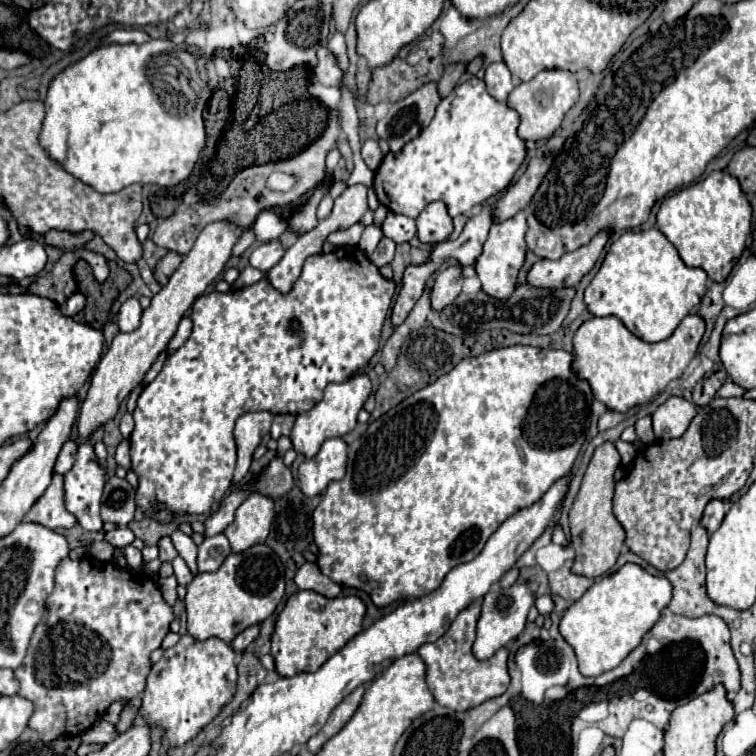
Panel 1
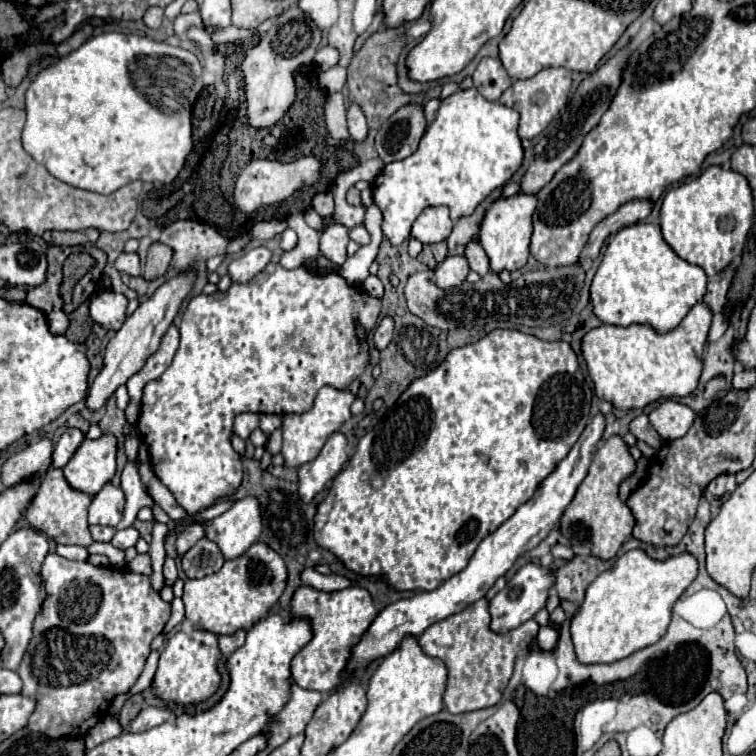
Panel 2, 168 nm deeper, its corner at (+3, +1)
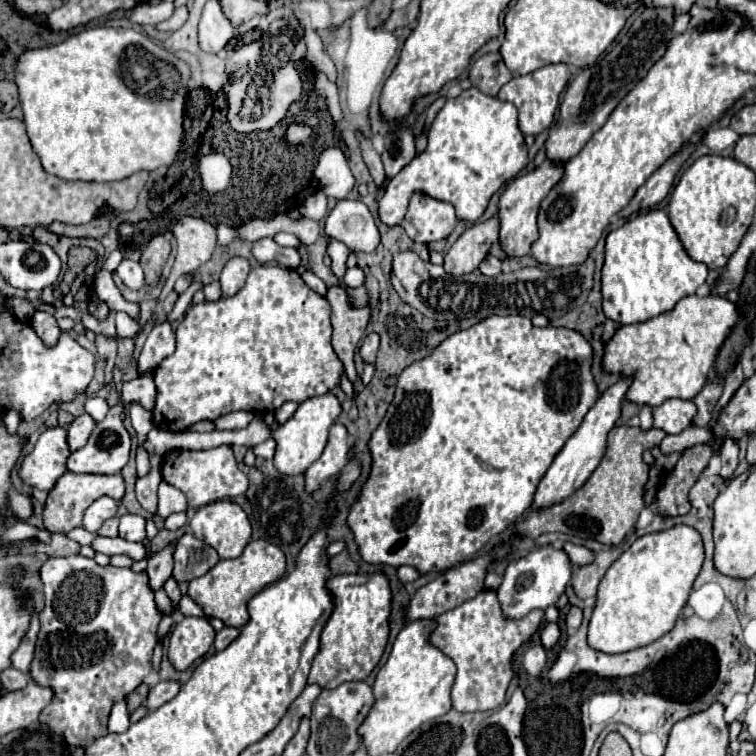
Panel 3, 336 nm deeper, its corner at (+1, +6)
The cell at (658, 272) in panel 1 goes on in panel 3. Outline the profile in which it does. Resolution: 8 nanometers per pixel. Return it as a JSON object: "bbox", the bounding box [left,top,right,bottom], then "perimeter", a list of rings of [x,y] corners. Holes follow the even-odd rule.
{"bbox":[601,209,707,325],"perimeter":[[[653,209],[625,221],[617,231],[607,235],[601,275],[603,313],[621,325],[647,321],[671,311],[683,297],[695,295],[705,279],[707,265],[687,255],[669,215],[661,209]]]}

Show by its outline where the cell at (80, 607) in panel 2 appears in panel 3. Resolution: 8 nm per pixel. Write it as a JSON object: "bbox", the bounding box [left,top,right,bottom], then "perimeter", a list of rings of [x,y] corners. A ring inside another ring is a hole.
{"bbox":[31,557,161,747],"perimeter":[[[53,557],[41,567],[45,607],[39,613],[41,631],[37,637],[35,659],[31,663],[31,677],[39,685],[53,689],[53,701],[43,709],[39,721],[55,729],[69,745],[87,747],[99,737],[107,735],[107,719],[111,707],[133,693],[151,671],[151,657],[157,643],[157,625],[161,613],[157,611],[151,589],[147,589],[147,573],[133,573],[121,567],[101,567],[93,559]]]}

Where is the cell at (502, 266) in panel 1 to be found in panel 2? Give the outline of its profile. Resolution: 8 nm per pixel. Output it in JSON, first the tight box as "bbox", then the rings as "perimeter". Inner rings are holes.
{"bbox":[479,194,537,274],"perimeter":[[[515,194],[511,198],[501,198],[491,204],[487,210],[483,222],[481,222],[481,232],[479,232],[479,242],[483,250],[489,256],[491,272],[501,274],[503,270],[519,270],[527,264],[529,258],[529,236],[531,236],[531,216],[535,212],[537,198],[529,194]]]}

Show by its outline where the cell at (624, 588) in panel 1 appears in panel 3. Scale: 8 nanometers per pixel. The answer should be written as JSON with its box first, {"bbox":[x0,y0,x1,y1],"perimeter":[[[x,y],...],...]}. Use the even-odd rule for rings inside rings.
{"bbox":[589,525,703,653],"perimeter":[[[673,525],[671,529],[639,537],[605,573],[599,591],[597,603],[589,621],[589,645],[603,653],[625,653],[631,649],[645,647],[669,633],[675,627],[675,621],[681,609],[687,603],[693,581],[703,565],[703,541],[699,533],[689,525]]]}

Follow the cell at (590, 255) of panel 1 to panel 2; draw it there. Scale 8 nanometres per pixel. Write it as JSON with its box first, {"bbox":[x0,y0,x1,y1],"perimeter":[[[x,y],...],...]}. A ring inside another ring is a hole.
{"bbox":[581,200,653,260],"perimeter":[[[633,200],[633,202],[627,202],[625,206],[621,206],[615,214],[607,216],[605,220],[601,220],[593,228],[593,232],[591,232],[585,248],[581,252],[581,260],[585,260],[585,258],[597,258],[599,252],[601,252],[601,246],[607,240],[607,236],[611,236],[613,232],[619,232],[625,226],[631,226],[631,224],[647,218],[649,212],[651,212],[651,208],[653,208],[651,202]]]}

